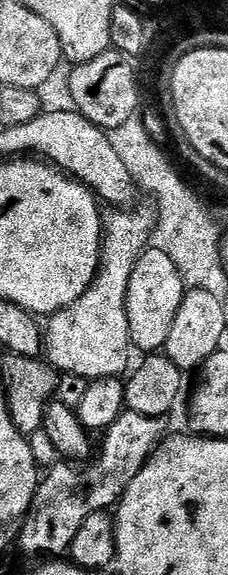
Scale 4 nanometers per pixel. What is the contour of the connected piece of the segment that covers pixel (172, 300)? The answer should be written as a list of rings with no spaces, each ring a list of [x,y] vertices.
[[[149,246],[141,253],[134,265],[134,273],[130,273],[130,289],[126,289],[126,313],[130,317],[130,333],[132,342],[144,353],[159,352],[166,345],[166,337],[170,337],[170,329],[174,326],[174,317],[178,317],[178,309],[182,309],[182,301],[186,286],[178,265],[162,251]]]

